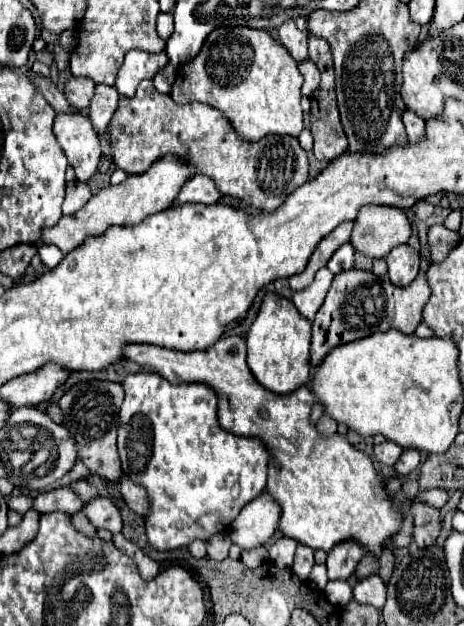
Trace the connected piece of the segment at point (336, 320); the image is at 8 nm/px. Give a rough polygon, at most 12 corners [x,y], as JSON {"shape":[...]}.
{"shape":[[366,270],[334,276],[310,362],[376,332],[412,334],[430,288]]}

